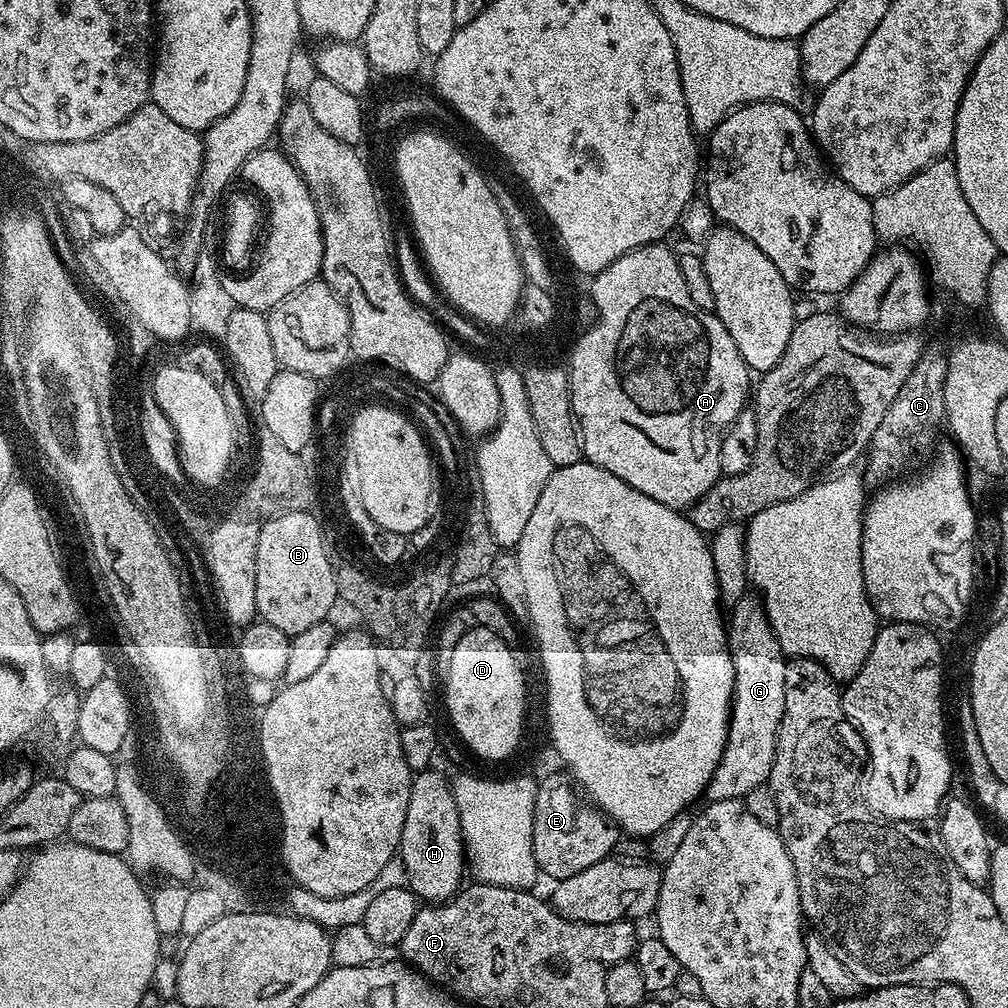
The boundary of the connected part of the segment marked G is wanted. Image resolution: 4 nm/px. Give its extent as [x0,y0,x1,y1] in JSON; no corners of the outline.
[706,594,788,801]

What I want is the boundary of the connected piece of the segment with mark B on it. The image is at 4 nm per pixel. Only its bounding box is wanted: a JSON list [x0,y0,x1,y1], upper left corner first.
[256,511,338,636]

